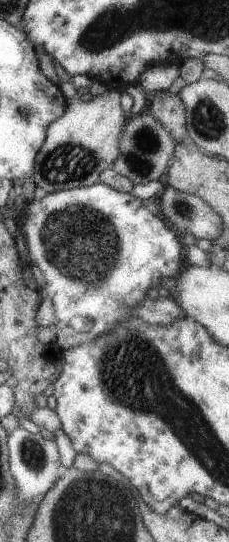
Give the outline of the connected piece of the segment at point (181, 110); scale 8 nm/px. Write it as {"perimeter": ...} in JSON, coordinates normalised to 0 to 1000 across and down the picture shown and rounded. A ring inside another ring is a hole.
{"perimeter":[[[694,170],[638,203],[712,229],[769,264],[790,264],[795,256],[825,249],[808,190],[777,173],[699,175]]]}

